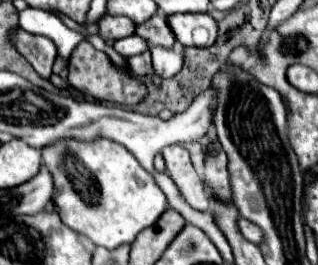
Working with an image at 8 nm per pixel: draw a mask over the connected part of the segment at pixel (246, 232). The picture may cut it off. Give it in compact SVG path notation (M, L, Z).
M240 217L238 219L238 225L240 225L240 231L242 231L242 235L248 239L248 241L252 241L252 243L260 243L260 241L264 241L264 235L262 235L262 231L260 231L260 227L258 225L252 225L248 219L244 219L244 217Z

